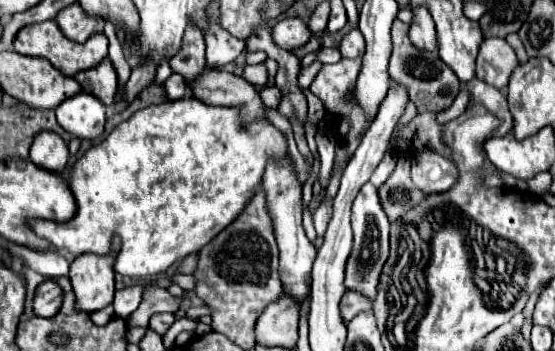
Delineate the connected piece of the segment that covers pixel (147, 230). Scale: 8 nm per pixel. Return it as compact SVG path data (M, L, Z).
M190 97L190 99L176 99L176 101L164 101L160 105L150 105L142 111L136 111L128 121L120 123L102 143L94 145L88 149L88 153L76 161L72 175L70 175L70 189L76 197L78 203L78 215L74 215L74 219L70 219L68 223L52 223L52 221L32 221L32 229L36 229L36 235L48 239L52 243L52 247L56 251L62 251L64 247L76 257L80 253L108 253L110 251L110 239L112 235L118 235L122 239L122 247L118 251L114 269L120 275L128 275L128 277L140 277L146 279L148 275L158 275L164 273L172 263L176 263L178 259L184 259L190 253L198 253L206 243L210 243L224 227L228 227L236 215L240 215L246 207L246 203L252 199L256 187L262 183L262 175L266 169L266 163L270 159L282 159L284 155L288 155L288 139L286 135L276 129L272 123L260 119L256 123L252 123L250 127L242 127L242 119L240 119L240 107L212 107L206 103L200 103L198 99Z

